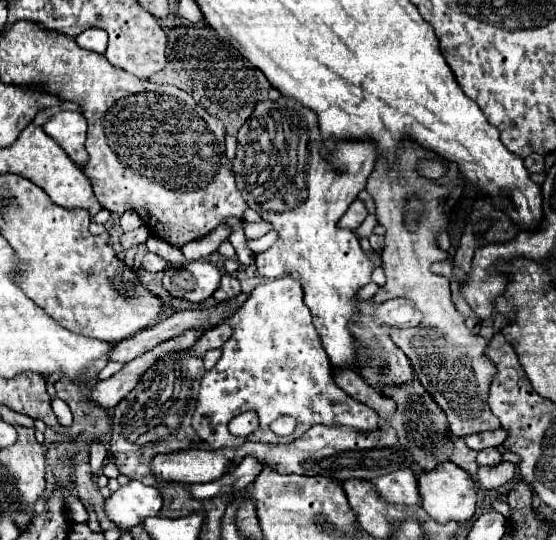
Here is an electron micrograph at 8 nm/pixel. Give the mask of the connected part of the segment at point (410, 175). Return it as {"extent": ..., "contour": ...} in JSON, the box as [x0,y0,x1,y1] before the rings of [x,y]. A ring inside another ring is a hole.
{"extent":[367,142,501,438],"contour":[[[405,142],[399,150],[399,162],[395,166],[387,166],[387,162],[379,158],[367,180],[367,192],[373,196],[377,206],[377,222],[385,228],[385,248],[381,258],[387,274],[387,284],[371,298],[371,304],[381,304],[391,298],[407,298],[423,314],[419,326],[391,328],[389,336],[409,356],[421,384],[425,384],[427,392],[431,392],[435,402],[447,412],[451,432],[461,438],[471,432],[501,428],[499,418],[487,404],[489,386],[497,370],[485,356],[487,340],[479,334],[471,334],[465,326],[465,318],[457,312],[451,300],[449,280],[431,272],[431,264],[447,258],[447,252],[437,246],[437,236],[447,230],[449,214],[462,197],[464,183],[457,165],[453,163],[448,164],[446,174],[437,180],[421,176],[417,172],[417,162],[427,156],[429,152]],[[407,192],[419,192],[423,202],[427,202],[423,224],[419,224],[415,232],[407,232],[407,228],[403,228],[403,200],[407,200]]]}

